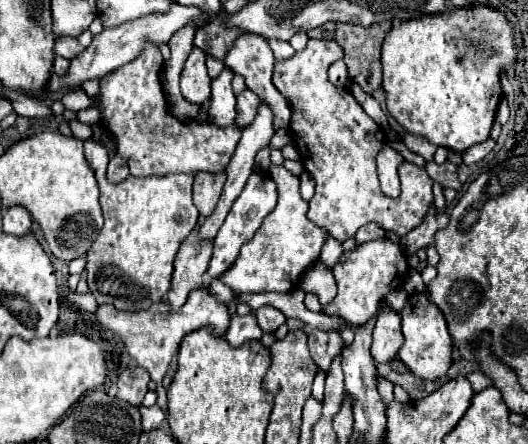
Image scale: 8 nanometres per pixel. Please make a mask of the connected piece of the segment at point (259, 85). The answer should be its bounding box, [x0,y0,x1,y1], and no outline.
[224,33,290,131]

